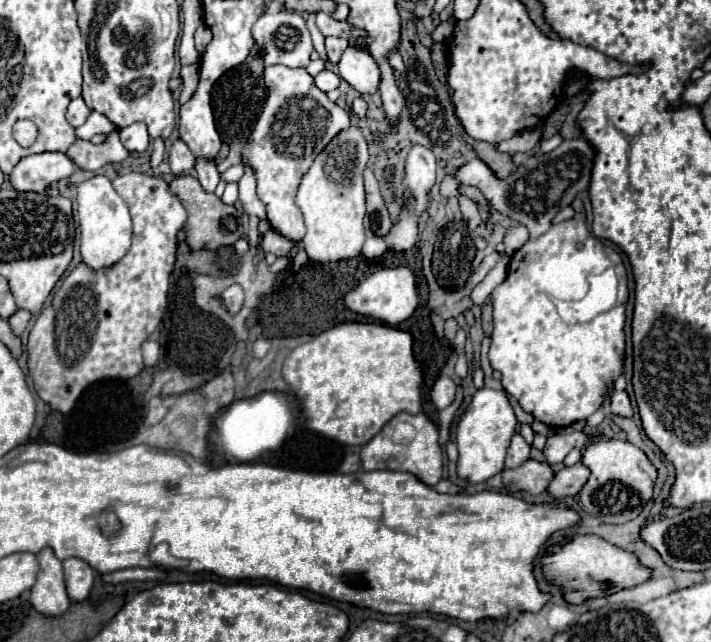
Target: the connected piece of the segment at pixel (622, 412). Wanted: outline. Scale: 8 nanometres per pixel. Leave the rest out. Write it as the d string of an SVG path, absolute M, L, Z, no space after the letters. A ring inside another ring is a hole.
M615 392L611 398L611 412L623 418L633 418L633 406L627 392Z

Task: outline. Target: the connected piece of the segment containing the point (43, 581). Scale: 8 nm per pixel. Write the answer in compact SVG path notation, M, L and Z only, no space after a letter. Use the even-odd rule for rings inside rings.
M51 548L41 550L37 558L41 564L41 570L39 570L35 586L31 588L29 602L39 614L47 618L59 618L71 606L71 600L67 596L65 582L63 582L61 560L55 558Z

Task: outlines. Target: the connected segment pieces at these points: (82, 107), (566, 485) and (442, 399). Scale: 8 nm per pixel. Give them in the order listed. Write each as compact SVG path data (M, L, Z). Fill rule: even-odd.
M75 98L75 100L69 104L69 110L67 110L67 122L69 122L73 128L77 128L77 126L81 126L81 124L87 120L89 114L91 114L91 110L89 110L87 104L83 102L83 98Z
M579 460L577 464L573 464L569 468L563 468L555 474L555 478L549 486L549 494L557 500L567 498L567 496L575 496L587 484L589 476L591 476L591 470Z
M439 376L431 390L431 400L437 406L437 410L445 410L455 400L455 382L447 376Z

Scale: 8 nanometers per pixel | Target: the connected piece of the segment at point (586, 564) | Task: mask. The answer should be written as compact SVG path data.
M593 534L565 538L565 544L549 548L549 552L541 556L541 562L545 576L553 578L559 586L565 588L565 598L571 604L583 604L585 598L601 598L623 588L643 584L651 574L645 566L637 562L637 558L631 552L621 550Z

